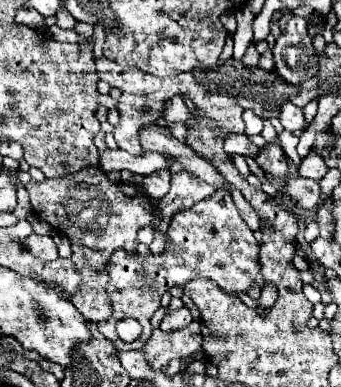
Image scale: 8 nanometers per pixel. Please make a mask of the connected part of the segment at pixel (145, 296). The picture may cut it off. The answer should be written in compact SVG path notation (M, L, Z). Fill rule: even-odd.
M216 190L206 200L194 204L188 210L182 210L172 216L168 226L168 244L162 254L138 256L128 254L126 250L116 250L108 264L108 284L106 294L112 304L112 316L102 322L98 328L120 352L122 350L140 350L142 344L150 338L150 318L160 306L162 292L170 288L184 288L190 280L208 278L214 280L228 294L244 294L260 272L258 262L258 246L254 242L254 232L240 218L232 196L226 190ZM124 318L134 318L142 324L142 334L134 342L124 342L118 338L116 328L108 328L106 324L116 324Z

